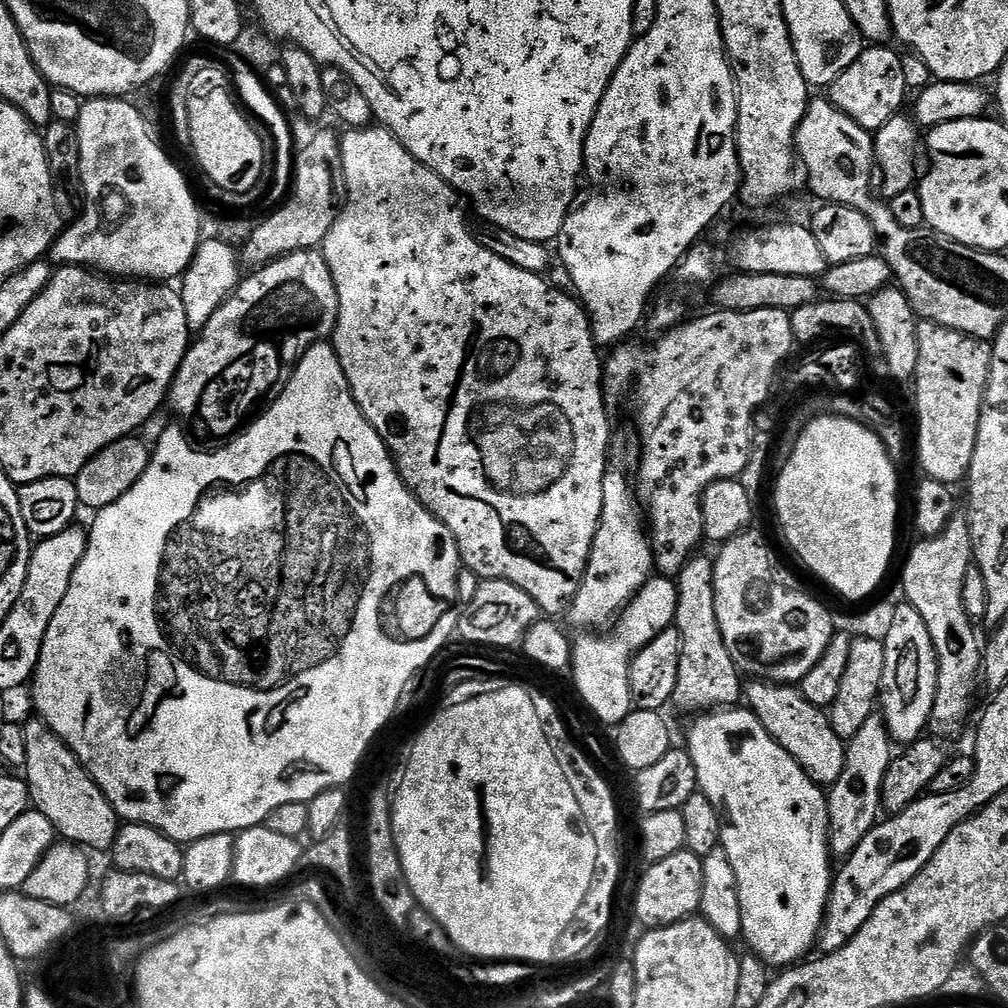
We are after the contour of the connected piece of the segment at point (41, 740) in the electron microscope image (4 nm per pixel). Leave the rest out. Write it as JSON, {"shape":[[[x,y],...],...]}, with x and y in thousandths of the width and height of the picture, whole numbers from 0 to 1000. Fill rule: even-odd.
{"shape":[[[33,712],[29,718],[23,719],[23,723],[28,735],[22,766],[28,775],[28,788],[34,802],[50,813],[64,834],[83,843],[96,841],[106,846],[115,830],[117,811],[105,788],[101,788],[77,751],[48,723],[43,714]]]}

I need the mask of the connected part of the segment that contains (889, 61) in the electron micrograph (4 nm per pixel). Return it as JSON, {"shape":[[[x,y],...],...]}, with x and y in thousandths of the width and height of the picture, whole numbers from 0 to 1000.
{"shape":[[[861,46],[854,51],[853,57],[819,88],[820,98],[835,113],[839,113],[851,125],[855,125],[866,133],[872,131],[883,117],[887,117],[896,107],[897,94],[902,94],[903,88],[895,73],[894,53],[888,52],[885,46]]]}

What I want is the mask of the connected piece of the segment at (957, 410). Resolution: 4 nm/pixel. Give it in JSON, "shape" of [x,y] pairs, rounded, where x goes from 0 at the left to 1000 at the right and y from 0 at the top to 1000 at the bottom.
{"shape":[[[913,319],[909,322],[911,335],[911,363],[909,364],[909,417],[913,426],[909,429],[909,452],[913,455],[916,471],[922,476],[930,476],[941,482],[955,477],[960,471],[960,463],[966,454],[966,442],[970,435],[972,408],[976,389],[980,386],[980,372],[984,362],[984,346],[977,338],[956,333],[933,321]]]}

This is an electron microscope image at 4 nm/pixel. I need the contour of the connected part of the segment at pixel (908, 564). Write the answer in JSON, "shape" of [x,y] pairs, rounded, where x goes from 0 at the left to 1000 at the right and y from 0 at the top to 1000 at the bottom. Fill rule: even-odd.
{"shape":[[[956,526],[944,527],[914,535],[914,540],[906,542],[897,560],[896,594],[915,609],[915,617],[919,617],[919,625],[923,625],[929,646],[931,681],[923,718],[933,726],[946,725],[959,712],[964,702],[964,686],[974,667],[974,639],[968,636],[965,616],[961,615],[954,601],[958,565],[966,556],[964,533]]]}

